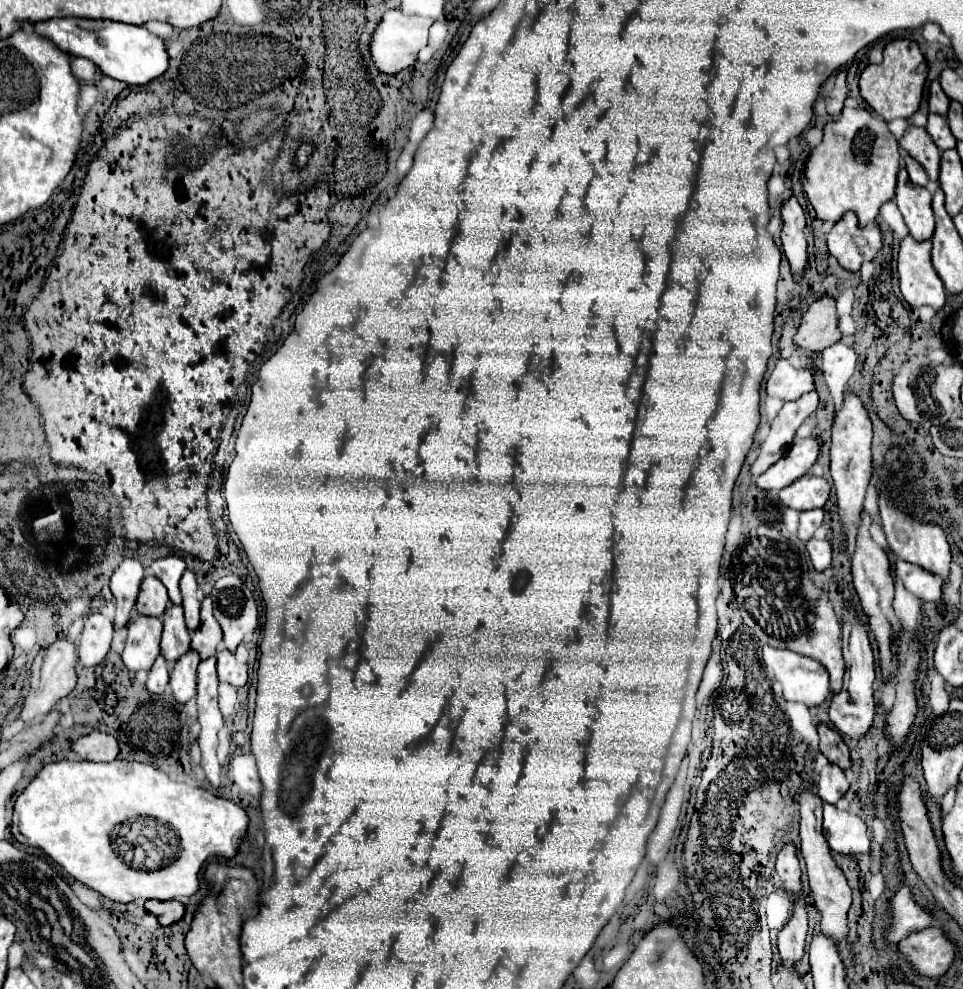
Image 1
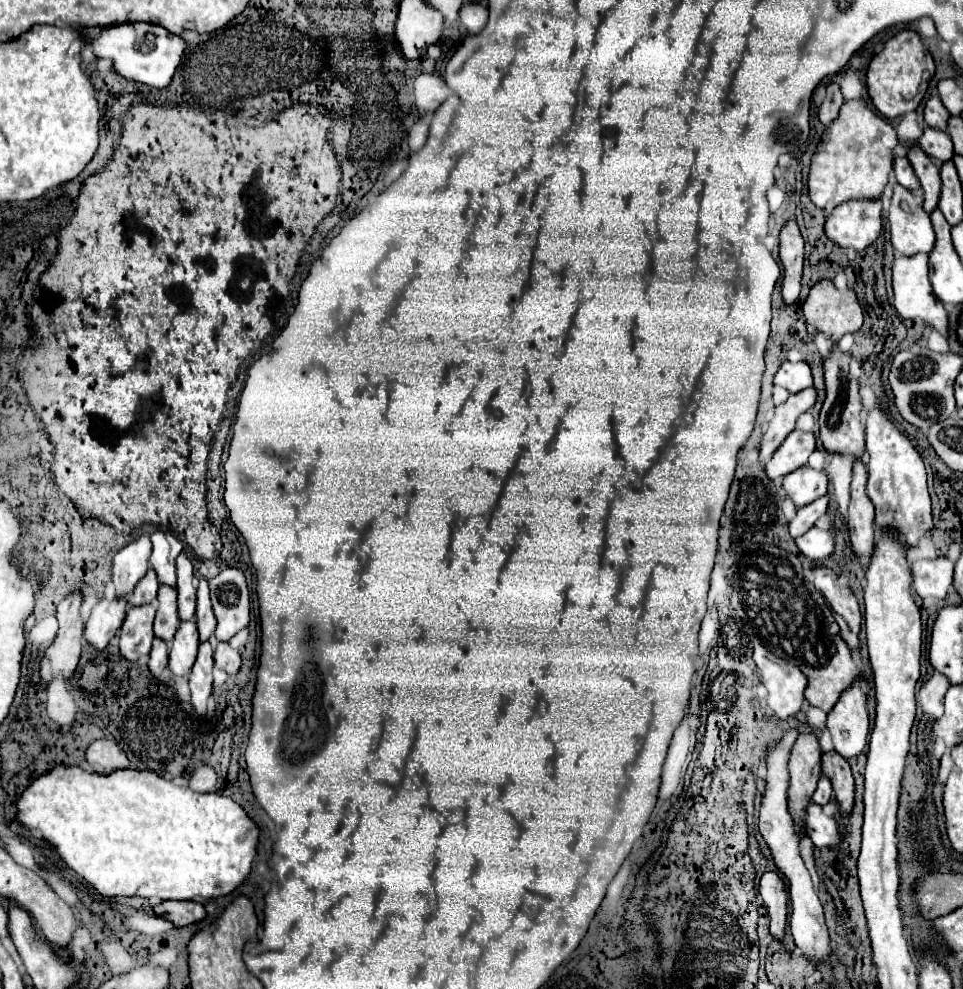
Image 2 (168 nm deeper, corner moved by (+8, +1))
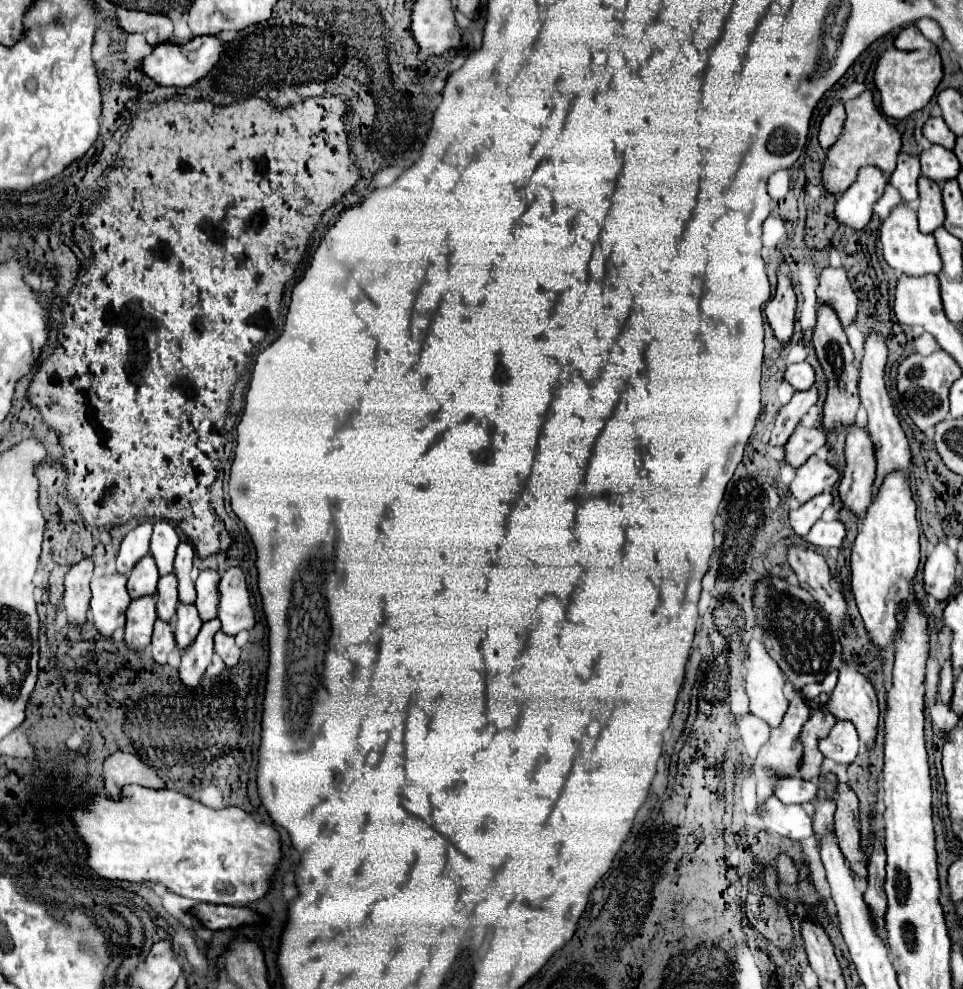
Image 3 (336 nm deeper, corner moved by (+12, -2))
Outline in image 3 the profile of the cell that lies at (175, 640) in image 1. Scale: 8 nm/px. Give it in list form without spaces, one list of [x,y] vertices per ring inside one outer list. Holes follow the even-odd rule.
[[[168,574],[158,580],[158,592],[156,592],[156,612],[158,618],[164,622],[172,622],[178,606],[178,590],[176,590],[176,576]]]

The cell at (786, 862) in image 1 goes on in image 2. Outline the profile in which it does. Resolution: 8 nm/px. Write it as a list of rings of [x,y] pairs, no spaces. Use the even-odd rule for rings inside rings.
[[[770,871],[760,877],[760,887],[758,893],[764,899],[764,905],[768,909],[770,917],[770,933],[774,939],[782,941],[784,939],[784,929],[786,929],[786,917],[788,917],[788,893],[784,891],[784,883],[780,883],[780,877]]]

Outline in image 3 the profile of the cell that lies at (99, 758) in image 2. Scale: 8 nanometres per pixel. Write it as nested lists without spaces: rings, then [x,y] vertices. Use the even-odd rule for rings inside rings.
[[[122,750],[106,756],[104,764],[104,788],[106,794],[118,798],[120,788],[126,784],[140,784],[148,788],[164,788],[164,782],[156,776],[156,772],[142,764],[134,754],[126,754]]]

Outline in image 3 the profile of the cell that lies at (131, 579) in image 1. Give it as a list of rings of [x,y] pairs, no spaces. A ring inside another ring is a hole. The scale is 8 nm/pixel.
[[[144,522],[138,524],[120,544],[120,552],[116,558],[116,572],[120,574],[130,574],[132,568],[148,554],[150,550],[150,534],[152,534],[152,524]]]

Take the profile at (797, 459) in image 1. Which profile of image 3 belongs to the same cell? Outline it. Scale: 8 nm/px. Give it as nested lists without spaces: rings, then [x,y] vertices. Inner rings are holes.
[[[798,426],[788,442],[784,444],[784,462],[792,468],[802,466],[820,446],[824,446],[826,434],[822,428],[804,428]]]

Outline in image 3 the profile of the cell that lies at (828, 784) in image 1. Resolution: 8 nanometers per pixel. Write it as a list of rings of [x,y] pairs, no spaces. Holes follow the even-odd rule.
[[[800,776],[782,778],[778,782],[774,794],[784,804],[806,804],[806,802],[812,802],[812,798],[816,798],[818,784],[816,782],[806,782]]]

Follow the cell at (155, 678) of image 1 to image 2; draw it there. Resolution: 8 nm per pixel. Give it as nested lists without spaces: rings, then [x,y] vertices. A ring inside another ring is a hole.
[[[156,637],[154,643],[152,643],[152,651],[150,651],[150,663],[148,663],[148,667],[150,667],[152,675],[158,677],[158,675],[164,671],[166,665],[168,665],[168,643],[164,643],[162,639]]]

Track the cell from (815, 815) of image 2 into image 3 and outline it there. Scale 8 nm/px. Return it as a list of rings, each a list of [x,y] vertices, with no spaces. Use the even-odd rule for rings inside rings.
[[[770,798],[762,806],[762,822],[768,834],[780,834],[794,842],[812,838],[812,816],[802,806],[786,806],[778,798]]]

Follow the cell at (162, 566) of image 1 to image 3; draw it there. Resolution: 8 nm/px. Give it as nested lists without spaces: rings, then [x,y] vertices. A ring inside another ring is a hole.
[[[166,520],[154,524],[154,532],[150,540],[150,556],[156,560],[160,576],[166,576],[172,572],[172,560],[174,560],[178,542],[180,540],[176,530]]]

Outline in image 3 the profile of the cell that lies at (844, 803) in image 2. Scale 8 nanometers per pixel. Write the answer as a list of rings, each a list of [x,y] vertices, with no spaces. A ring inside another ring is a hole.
[[[836,782],[836,814],[834,834],[838,838],[844,858],[850,862],[852,872],[866,878],[866,856],[860,852],[860,828],[858,828],[858,798],[848,784]]]

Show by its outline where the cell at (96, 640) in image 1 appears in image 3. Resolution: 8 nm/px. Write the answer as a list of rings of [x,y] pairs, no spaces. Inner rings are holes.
[[[124,574],[100,576],[92,580],[90,610],[96,628],[104,638],[110,638],[114,630],[122,628],[126,622],[124,612],[132,602],[126,592],[126,580],[128,576]]]

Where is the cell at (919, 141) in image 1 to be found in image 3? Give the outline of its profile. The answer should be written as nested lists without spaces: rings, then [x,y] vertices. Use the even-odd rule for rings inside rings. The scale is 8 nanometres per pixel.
[[[920,176],[918,178],[920,190],[920,208],[918,208],[918,222],[922,232],[934,232],[944,222],[944,208],[942,208],[942,188],[938,182]]]

